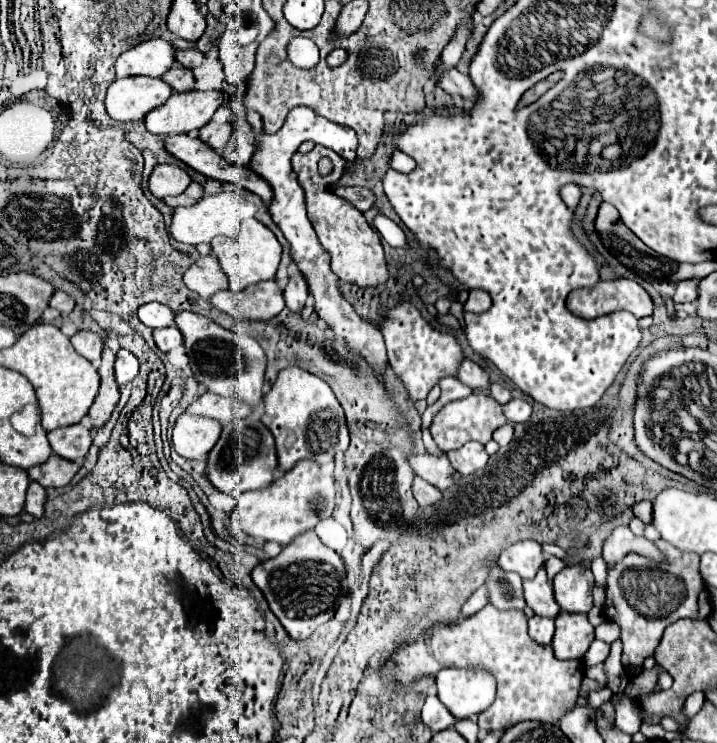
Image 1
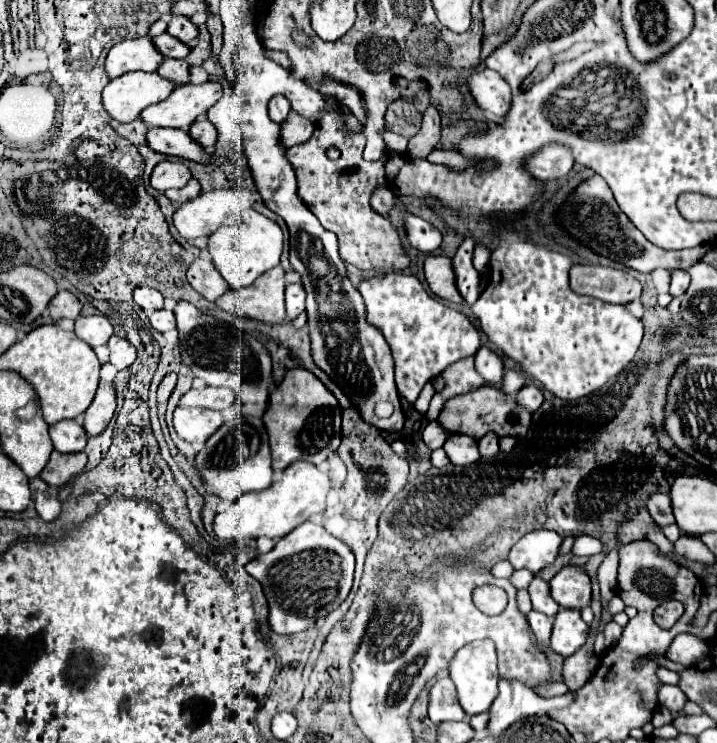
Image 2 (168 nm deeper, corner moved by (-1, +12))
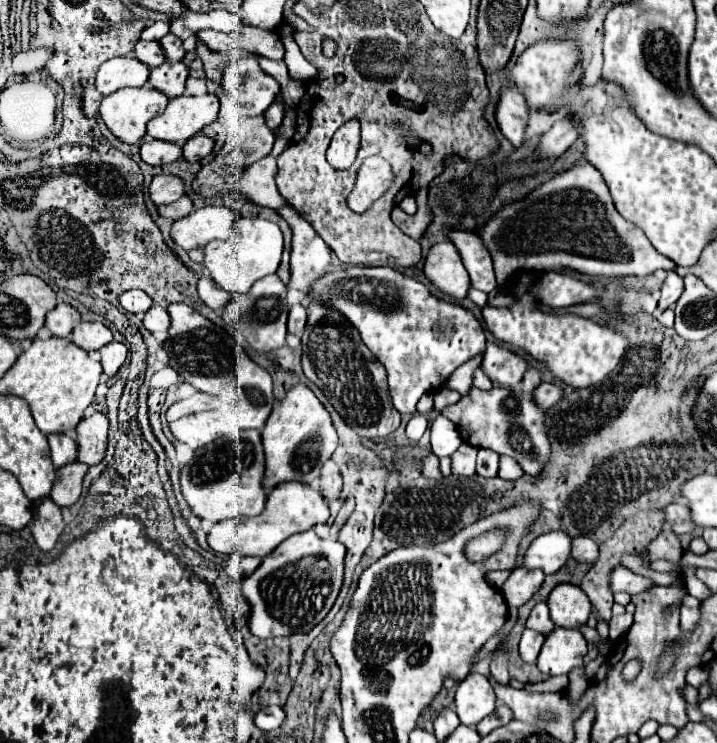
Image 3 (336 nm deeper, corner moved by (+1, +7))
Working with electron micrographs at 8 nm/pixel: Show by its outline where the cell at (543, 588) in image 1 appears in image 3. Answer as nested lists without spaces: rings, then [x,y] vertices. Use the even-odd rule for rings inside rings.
[[[538,603],[538,605],[532,609],[526,627],[528,627],[528,629],[534,629],[534,631],[538,631],[538,633],[542,633],[542,635],[548,635],[548,633],[554,629],[554,623],[550,621],[546,603]]]

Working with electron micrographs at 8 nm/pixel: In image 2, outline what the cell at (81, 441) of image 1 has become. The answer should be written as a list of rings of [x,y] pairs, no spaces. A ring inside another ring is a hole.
[[[62,420],[52,424],[50,438],[54,442],[54,450],[64,454],[82,452],[86,448],[86,432],[78,420]]]

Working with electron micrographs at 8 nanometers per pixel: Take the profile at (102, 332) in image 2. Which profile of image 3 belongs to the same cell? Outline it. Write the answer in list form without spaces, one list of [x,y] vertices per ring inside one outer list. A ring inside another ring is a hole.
[[[78,323],[72,331],[72,343],[84,351],[96,351],[112,341],[112,333],[104,323]]]

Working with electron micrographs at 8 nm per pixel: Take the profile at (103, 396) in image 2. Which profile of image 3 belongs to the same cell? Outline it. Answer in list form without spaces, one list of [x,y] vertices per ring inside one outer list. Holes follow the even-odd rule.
[[[94,413],[84,417],[78,427],[78,461],[86,465],[98,465],[108,449],[108,419],[102,413]]]

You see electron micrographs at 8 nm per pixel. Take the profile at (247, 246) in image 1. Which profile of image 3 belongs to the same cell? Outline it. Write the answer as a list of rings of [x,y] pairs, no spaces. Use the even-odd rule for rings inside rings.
[[[238,215],[226,241],[212,241],[204,247],[204,267],[210,271],[210,277],[226,289],[230,295],[248,293],[248,289],[260,277],[276,273],[282,259],[282,231],[276,223],[264,219],[246,219]]]

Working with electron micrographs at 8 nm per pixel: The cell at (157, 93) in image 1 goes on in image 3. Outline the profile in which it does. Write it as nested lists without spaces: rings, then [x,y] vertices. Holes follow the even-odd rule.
[[[152,87],[120,89],[102,99],[100,117],[114,137],[134,145],[146,135],[148,121],[160,115],[166,105],[168,97]]]

